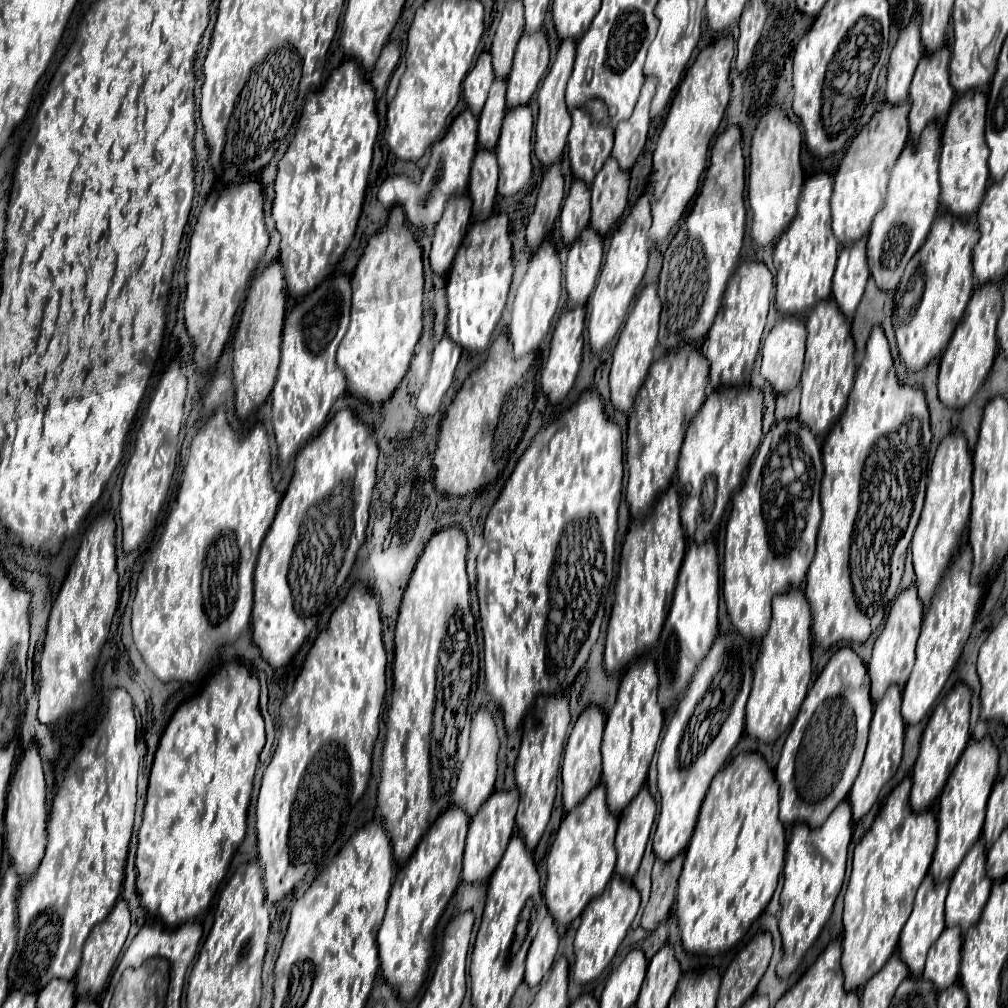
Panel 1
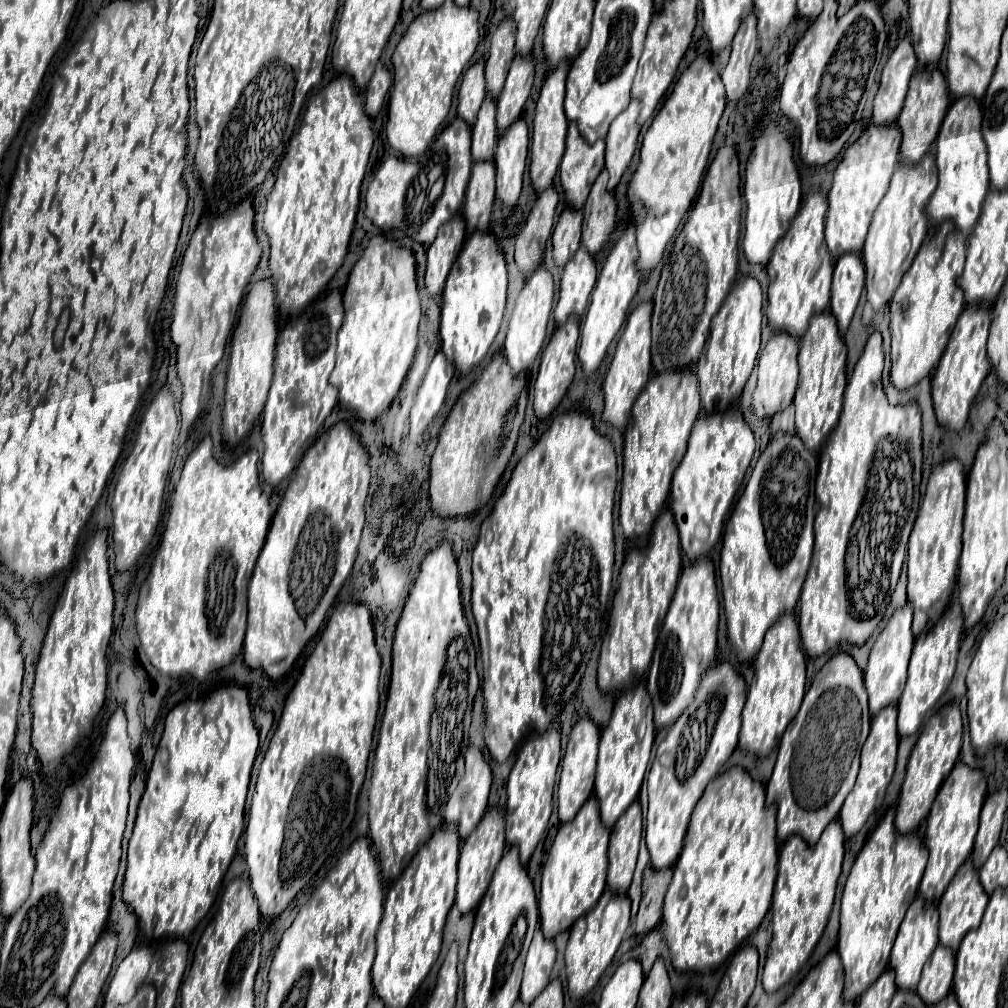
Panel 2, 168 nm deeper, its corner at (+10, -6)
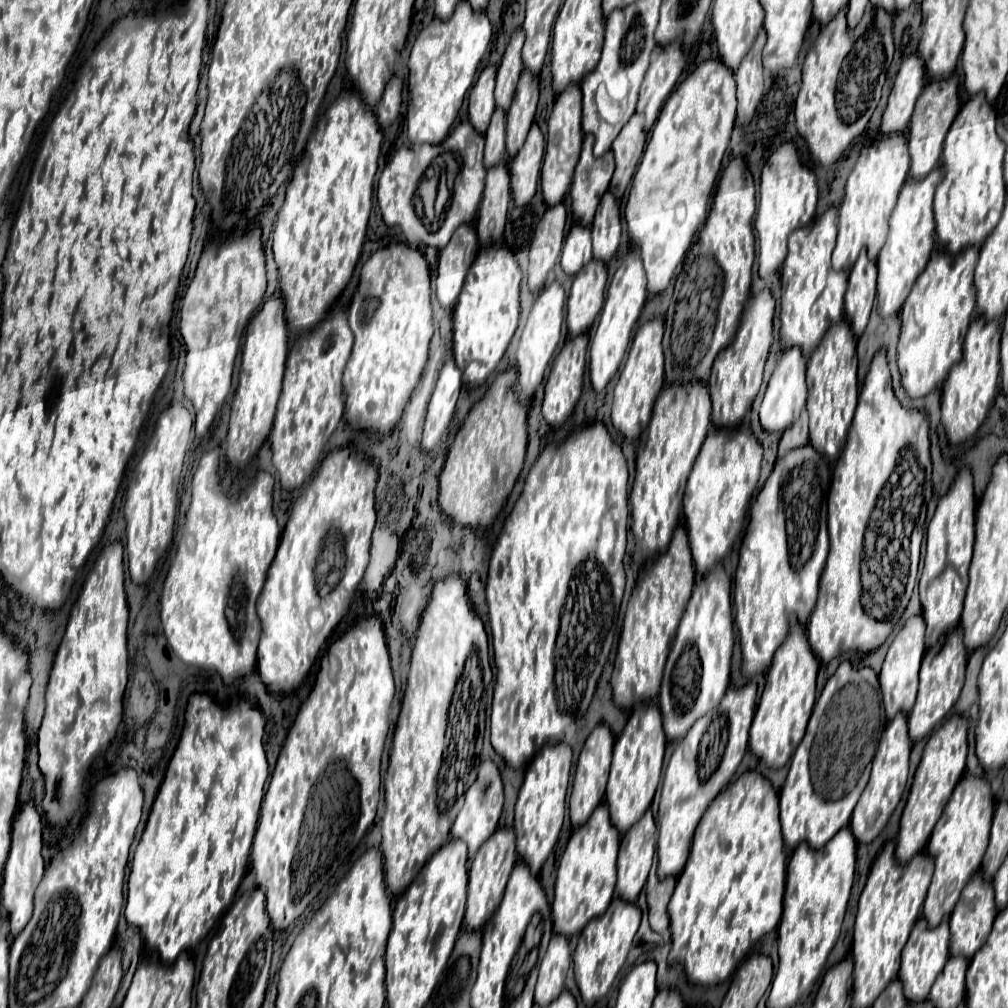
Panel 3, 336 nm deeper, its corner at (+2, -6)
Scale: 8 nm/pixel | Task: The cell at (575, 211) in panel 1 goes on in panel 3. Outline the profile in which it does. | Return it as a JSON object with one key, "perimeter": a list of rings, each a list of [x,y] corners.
{"perimeter":[[[575,223],[563,243],[561,267],[567,275],[575,275],[591,259],[591,227]]]}

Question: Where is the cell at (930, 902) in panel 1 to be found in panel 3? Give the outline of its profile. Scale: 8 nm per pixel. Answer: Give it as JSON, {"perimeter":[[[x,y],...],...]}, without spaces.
{"perimeter":[[[921,917],[915,923],[915,927],[909,935],[909,941],[901,953],[899,979],[903,981],[907,1001],[925,1001],[929,997],[929,989],[931,989],[935,977],[945,967],[947,959],[949,959],[949,925],[947,925],[947,919],[943,919],[937,927],[931,929],[931,927],[927,927],[927,921]]]}

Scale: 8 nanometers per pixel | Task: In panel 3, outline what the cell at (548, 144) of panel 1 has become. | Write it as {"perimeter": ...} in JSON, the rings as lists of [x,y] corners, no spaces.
{"perimeter":[[[571,83],[567,89],[563,89],[553,105],[551,117],[547,121],[549,133],[547,133],[547,149],[543,157],[543,167],[541,167],[541,189],[547,205],[557,205],[563,201],[565,191],[571,185],[573,179],[573,169],[579,159],[581,143],[583,143],[583,131],[581,131],[581,89],[579,83]]]}

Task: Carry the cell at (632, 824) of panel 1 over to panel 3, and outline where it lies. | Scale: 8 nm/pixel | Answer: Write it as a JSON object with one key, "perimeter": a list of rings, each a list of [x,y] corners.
{"perimeter":[[[651,809],[623,835],[617,859],[617,895],[635,901],[647,881],[655,849],[655,821]]]}

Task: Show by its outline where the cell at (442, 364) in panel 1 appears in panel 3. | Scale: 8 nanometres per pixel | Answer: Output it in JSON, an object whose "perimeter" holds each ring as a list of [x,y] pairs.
{"perimeter":[[[449,359],[449,361],[445,361],[445,365],[439,373],[435,391],[433,391],[429,407],[427,407],[423,439],[421,439],[421,447],[425,451],[431,451],[439,443],[443,431],[449,427],[459,391],[461,391],[461,373],[459,373],[459,367],[455,365],[455,361]]]}

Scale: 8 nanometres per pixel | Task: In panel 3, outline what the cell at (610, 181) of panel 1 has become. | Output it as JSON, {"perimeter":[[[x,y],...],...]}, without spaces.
{"perimeter":[[[609,191],[601,197],[591,229],[593,229],[593,257],[599,261],[609,261],[615,255],[621,237],[619,203]]]}

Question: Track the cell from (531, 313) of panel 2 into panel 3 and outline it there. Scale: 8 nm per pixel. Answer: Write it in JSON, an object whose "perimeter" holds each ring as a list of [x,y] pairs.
{"perimeter":[[[549,281],[543,289],[543,293],[535,299],[529,319],[525,323],[519,349],[517,349],[517,375],[519,375],[519,393],[523,397],[533,397],[535,389],[543,381],[543,373],[553,359],[553,353],[557,349],[559,337],[561,337],[561,323],[563,323],[563,303],[565,303],[565,291],[559,281]]]}

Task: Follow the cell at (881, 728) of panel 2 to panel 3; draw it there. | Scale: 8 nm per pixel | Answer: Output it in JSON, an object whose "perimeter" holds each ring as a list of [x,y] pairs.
{"perimeter":[[[897,713],[893,717],[893,721],[889,721],[887,727],[881,733],[877,753],[875,753],[873,763],[871,763],[869,783],[867,783],[867,787],[865,787],[865,791],[863,791],[863,795],[861,795],[859,803],[855,805],[853,815],[851,815],[851,825],[849,827],[851,827],[857,841],[871,843],[881,833],[885,823],[889,821],[893,809],[897,807],[897,803],[901,799],[905,783],[907,783],[909,751],[911,751],[911,739],[907,735],[907,715]]]}

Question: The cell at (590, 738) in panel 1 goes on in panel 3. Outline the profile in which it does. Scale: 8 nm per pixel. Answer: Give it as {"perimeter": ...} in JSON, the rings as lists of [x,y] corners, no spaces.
{"perimeter":[[[597,725],[589,737],[583,743],[579,761],[577,761],[577,769],[575,769],[575,777],[573,777],[573,791],[569,797],[569,811],[571,811],[571,825],[579,827],[583,825],[589,815],[593,813],[593,809],[603,801],[605,795],[605,785],[607,785],[607,775],[609,775],[609,765],[611,765],[611,749],[613,749],[613,733],[609,731],[607,725]]]}

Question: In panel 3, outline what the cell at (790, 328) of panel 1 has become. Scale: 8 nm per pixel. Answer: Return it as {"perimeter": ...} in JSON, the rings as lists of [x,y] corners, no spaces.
{"perimeter":[[[789,347],[783,351],[783,355],[769,379],[761,407],[759,407],[759,417],[761,417],[763,429],[773,431],[773,433],[783,433],[799,417],[801,409],[805,407],[805,399],[807,399],[805,369],[807,369],[807,359],[799,347]]]}

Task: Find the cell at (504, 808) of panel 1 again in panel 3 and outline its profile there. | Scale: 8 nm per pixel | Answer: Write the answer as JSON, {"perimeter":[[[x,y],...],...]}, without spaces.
{"perimeter":[[[499,827],[481,847],[475,855],[471,869],[469,869],[469,895],[467,895],[467,911],[465,911],[465,925],[469,929],[479,929],[483,923],[493,915],[497,905],[501,903],[507,879],[511,875],[511,869],[517,861],[515,851],[515,833],[513,829]]]}

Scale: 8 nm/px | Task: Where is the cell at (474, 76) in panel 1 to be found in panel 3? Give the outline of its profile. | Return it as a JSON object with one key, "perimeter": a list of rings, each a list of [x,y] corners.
{"perimeter":[[[487,65],[469,93],[469,121],[471,125],[475,125],[477,133],[487,131],[487,125],[495,111],[495,99],[493,99],[495,73],[497,73],[497,67]]]}

